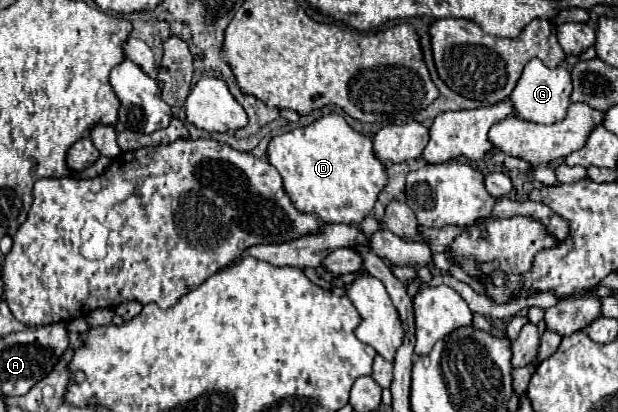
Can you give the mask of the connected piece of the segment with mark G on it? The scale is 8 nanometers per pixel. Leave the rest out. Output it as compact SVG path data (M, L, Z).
M538 58L530 60L512 90L508 102L514 106L514 112L518 118L534 124L552 124L560 122L564 118L568 106L570 106L570 94L572 94L572 80L568 74L568 68L556 66L556 68L546 68Z

